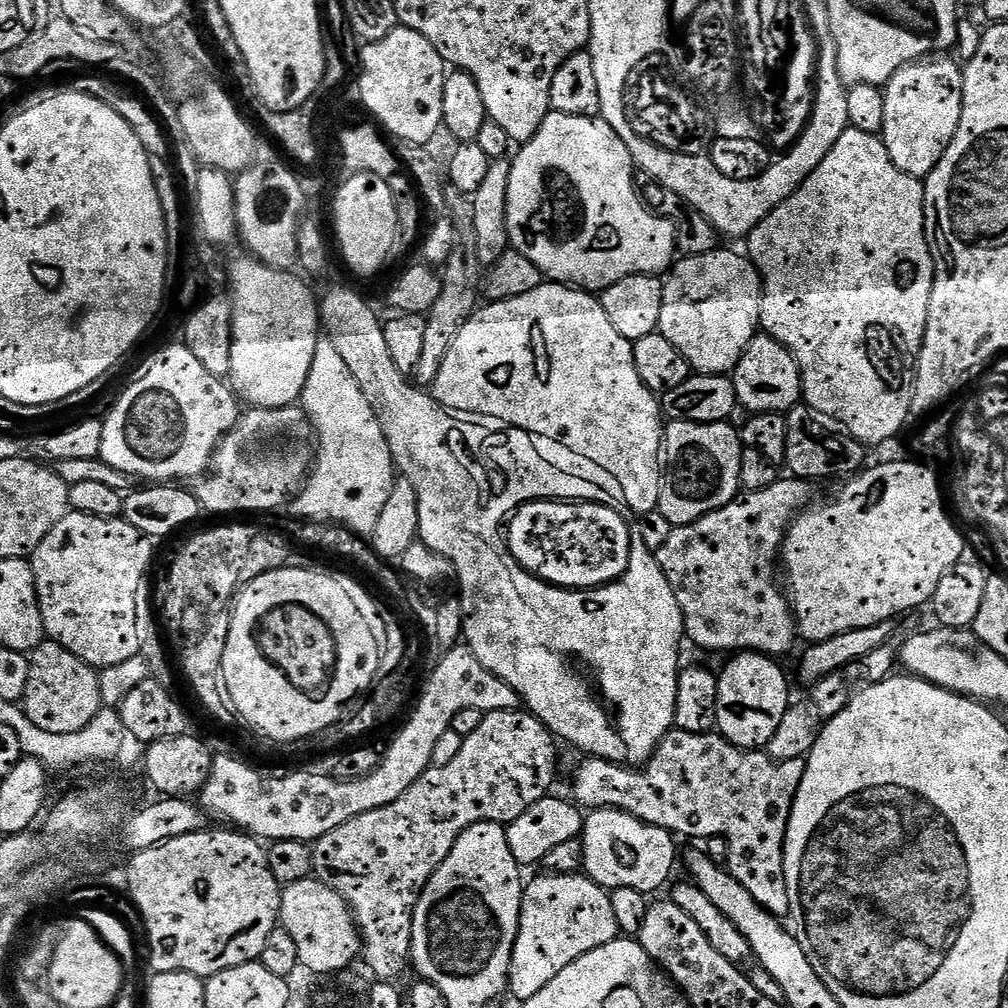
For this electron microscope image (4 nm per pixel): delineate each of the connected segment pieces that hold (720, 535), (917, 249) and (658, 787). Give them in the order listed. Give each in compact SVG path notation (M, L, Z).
M776 479L766 486L766 490L737 495L726 506L706 514L694 524L673 527L666 546L655 553L660 569L674 590L674 598L678 598L687 639L692 639L708 652L736 654L747 650L781 658L791 650L792 643L797 643L796 622L786 607L786 596L781 585L780 588L776 585L776 572L778 576L778 557L782 552L784 533L788 525L809 507L813 499L813 485L806 480L787 479Z
M857 128L846 129L842 138L834 142L834 150L822 158L818 170L802 182L802 186L786 202L779 204L770 215L746 237L747 255L762 281L760 297L760 328L763 335L774 338L784 346L798 364L800 371L800 391L803 403L809 408L835 420L837 425L851 439L865 446L884 444L892 440L904 428L904 423L910 420L912 411L912 381L916 374L916 357L924 341L924 331L928 321L928 307L932 293L934 278L934 262L930 254L928 239L924 233L924 186L917 177L906 174L890 162L890 154L886 150L883 139L879 135L862 134Z
M673 730L660 741L652 759L644 767L610 764L607 760L584 758L580 773L572 784L571 799L581 809L617 808L639 816L642 822L664 828L680 836L720 836L728 852L727 870L734 879L750 890L750 898L758 902L771 916L788 915L788 895L784 874L784 839L792 803L804 777L803 759L774 760L764 750L735 748L730 741L716 734L690 734Z

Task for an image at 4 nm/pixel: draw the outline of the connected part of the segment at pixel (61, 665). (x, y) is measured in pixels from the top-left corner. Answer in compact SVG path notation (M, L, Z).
M51 638L31 652L28 665L30 678L26 678L22 707L38 730L46 730L46 734L74 734L94 722L102 707L97 669L70 654L70 650Z

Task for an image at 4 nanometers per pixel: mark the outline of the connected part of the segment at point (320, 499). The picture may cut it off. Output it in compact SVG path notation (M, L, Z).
M321 338L316 344L314 362L310 362L310 374L299 403L312 423L314 463L298 495L291 501L291 515L305 522L331 522L359 536L371 537L374 526L378 526L378 514L382 514L382 506L386 506L386 498L390 498L392 489L394 465L390 446L386 442L386 434L382 434L382 426L378 426L374 410L370 410L370 402L366 402L366 394L362 394L354 374L350 374L334 342L326 338Z

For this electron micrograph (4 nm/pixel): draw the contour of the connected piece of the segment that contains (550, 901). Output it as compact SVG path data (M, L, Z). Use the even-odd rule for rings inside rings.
M543 874L537 880L528 880L522 906L520 907L520 925L518 938L514 942L510 974L508 975L508 992L517 1002L534 998L542 986L550 986L570 962L578 962L582 954L590 954L590 950L598 950L598 946L606 946L611 940L621 935L618 922L614 922L614 906L610 906L609 889L595 884L589 876L583 874Z

